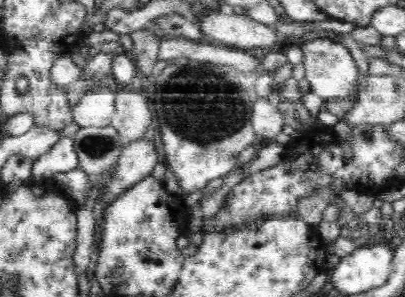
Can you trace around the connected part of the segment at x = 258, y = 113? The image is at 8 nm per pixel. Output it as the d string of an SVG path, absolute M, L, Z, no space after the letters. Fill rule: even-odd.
M259 97L253 103L251 125L259 139L274 140L286 124L278 107L273 107L266 97Z

